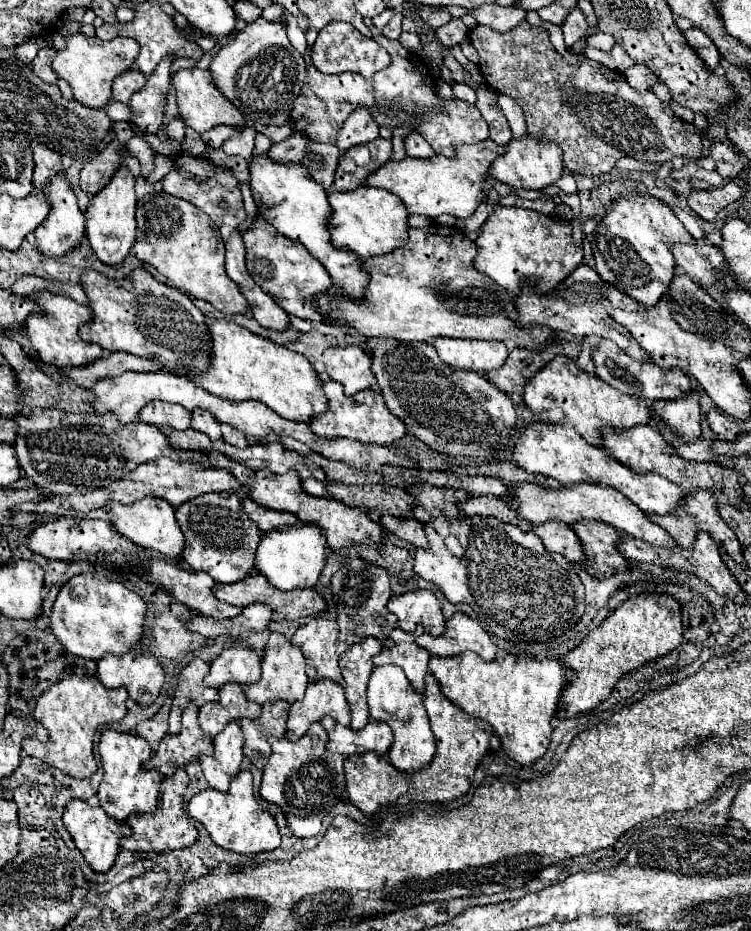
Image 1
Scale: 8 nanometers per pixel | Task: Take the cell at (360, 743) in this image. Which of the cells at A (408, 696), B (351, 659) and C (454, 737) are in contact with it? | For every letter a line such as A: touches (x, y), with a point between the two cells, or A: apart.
A: touches (391, 732)
B: touches (358, 729)
C: touches (366, 752)

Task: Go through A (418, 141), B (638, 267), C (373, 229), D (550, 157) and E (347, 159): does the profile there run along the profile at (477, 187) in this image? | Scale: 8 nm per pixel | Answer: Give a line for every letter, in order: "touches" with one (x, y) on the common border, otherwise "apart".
A: touches (421, 157)
B: apart
C: touches (392, 193)
D: touches (493, 161)
E: touches (376, 170)

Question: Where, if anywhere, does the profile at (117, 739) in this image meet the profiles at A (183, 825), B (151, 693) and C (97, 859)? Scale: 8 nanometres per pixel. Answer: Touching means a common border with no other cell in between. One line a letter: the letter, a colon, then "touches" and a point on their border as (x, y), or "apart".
A: touches (156, 804)
B: apart
C: touches (109, 815)

